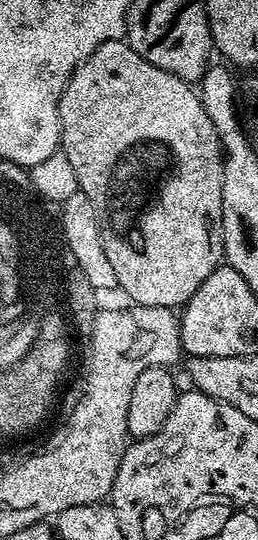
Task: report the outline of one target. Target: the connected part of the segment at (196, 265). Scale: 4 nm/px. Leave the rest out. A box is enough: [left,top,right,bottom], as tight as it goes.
[59,38,225,307]

